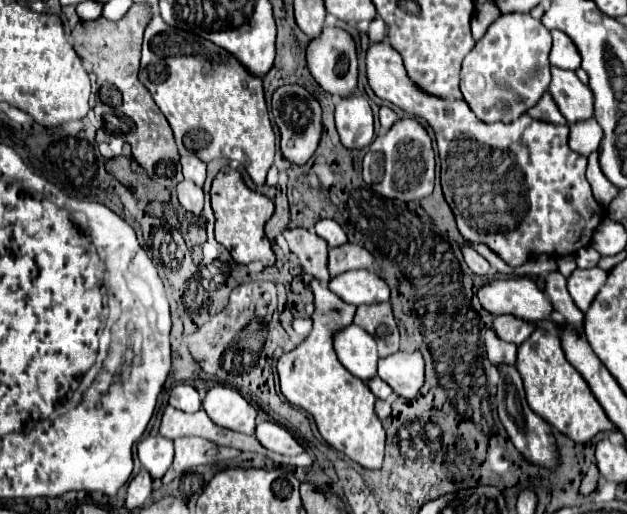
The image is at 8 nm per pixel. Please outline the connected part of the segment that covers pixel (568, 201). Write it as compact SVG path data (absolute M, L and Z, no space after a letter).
M388 41L370 43L366 51L366 73L372 91L382 101L396 105L414 117L422 117L432 127L442 161L444 197L456 217L458 231L462 233L466 243L488 245L510 267L520 267L530 257L542 253L554 257L576 255L578 249L590 245L592 233L604 217L604 209L600 205L596 209L596 201L584 177L586 157L570 151L568 147L568 125L536 121L530 115L522 115L510 125L486 125L470 111L466 101L448 101L418 91L406 75L400 53Z

